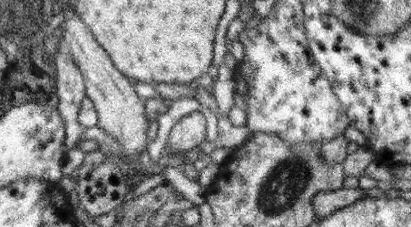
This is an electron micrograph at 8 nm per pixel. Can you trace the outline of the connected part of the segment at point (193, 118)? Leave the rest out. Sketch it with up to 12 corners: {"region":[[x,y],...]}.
{"region":[[201,112],[180,118],[165,150],[184,153],[206,142]]}

